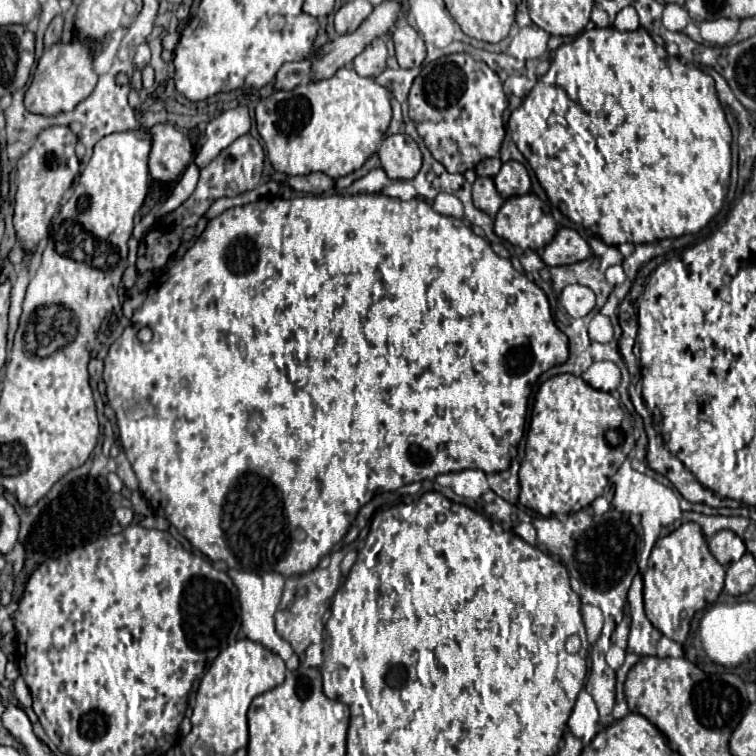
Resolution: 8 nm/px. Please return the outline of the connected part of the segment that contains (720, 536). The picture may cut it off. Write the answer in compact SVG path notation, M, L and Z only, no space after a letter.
M720 530L718 534L714 534L714 538L708 540L708 546L714 554L714 558L726 566L734 560L740 560L746 552L746 546L742 542L742 538L738 538L734 532L730 530Z

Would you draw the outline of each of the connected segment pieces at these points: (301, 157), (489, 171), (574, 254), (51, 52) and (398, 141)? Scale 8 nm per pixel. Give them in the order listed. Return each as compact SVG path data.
M340 68L334 76L318 82L310 80L306 84L298 84L294 90L276 90L270 96L258 100L254 114L258 134L266 144L268 158L276 172L284 172L286 176L324 172L332 178L340 178L362 168L370 154L378 150L392 118L390 92L384 86L376 84L374 78L358 76L350 68Z
M496 156L496 158L486 158L486 160L482 160L474 170L476 170L478 176L494 176L494 174L498 174L500 166L502 166L502 162L500 162L500 158Z
M560 228L554 236L554 240L544 248L542 260L548 266L562 266L562 264L574 264L580 260L590 258L592 250L588 242L572 228Z
M74 40L70 44L54 44L48 50L44 50L42 58L38 60L36 72L32 76L32 82L24 94L24 106L32 114L42 116L56 116L60 112L70 112L80 104L84 98L90 96L98 82L98 76L92 70L92 54L88 46Z
M392 134L384 138L378 156L392 180L412 180L422 166L422 152L408 134Z

